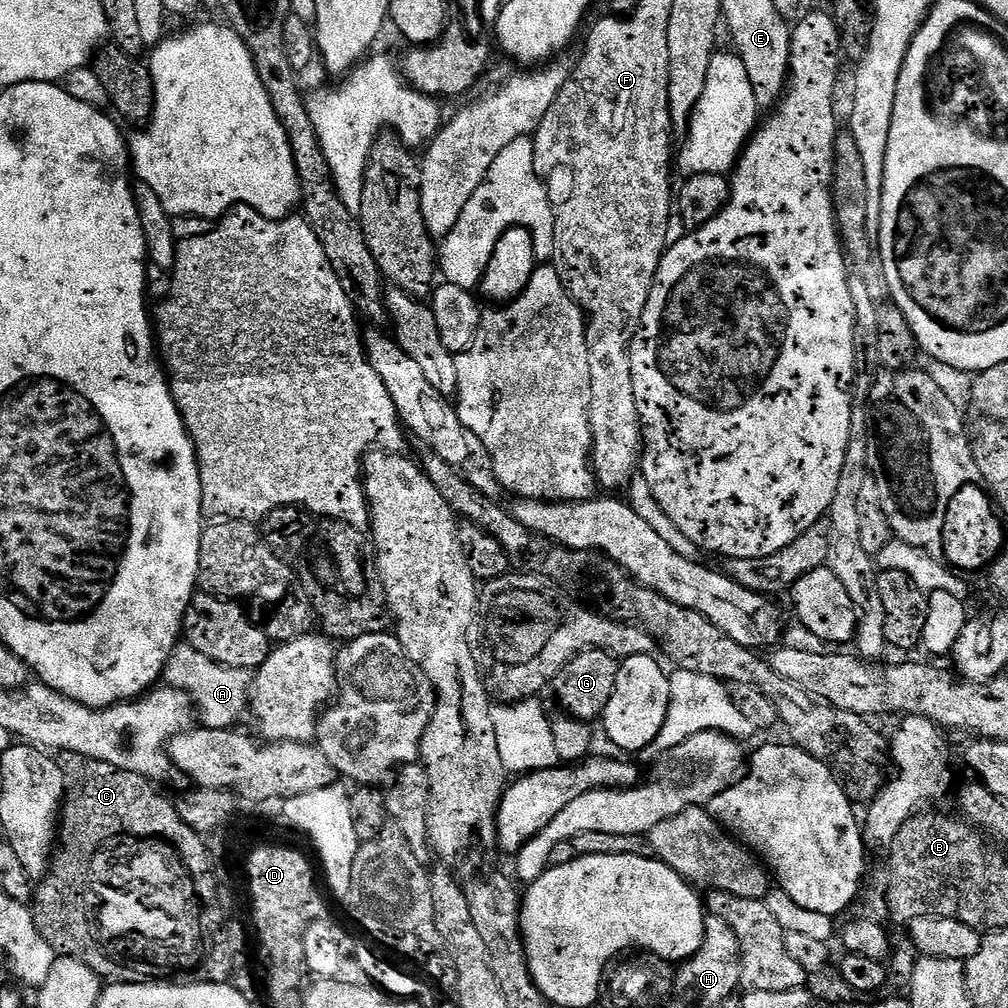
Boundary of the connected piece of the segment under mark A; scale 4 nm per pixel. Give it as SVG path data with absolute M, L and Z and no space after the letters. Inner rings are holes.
M181 642L176 645L175 651L172 652L168 659L168 665L164 667L163 683L170 688L182 690L189 698L192 699L195 711L198 713L198 720L206 728L227 728L235 729L236 724L243 718L244 714L249 711L249 697L252 691L253 673L243 668L227 668L210 658L206 654L198 654L194 646L187 642Z

